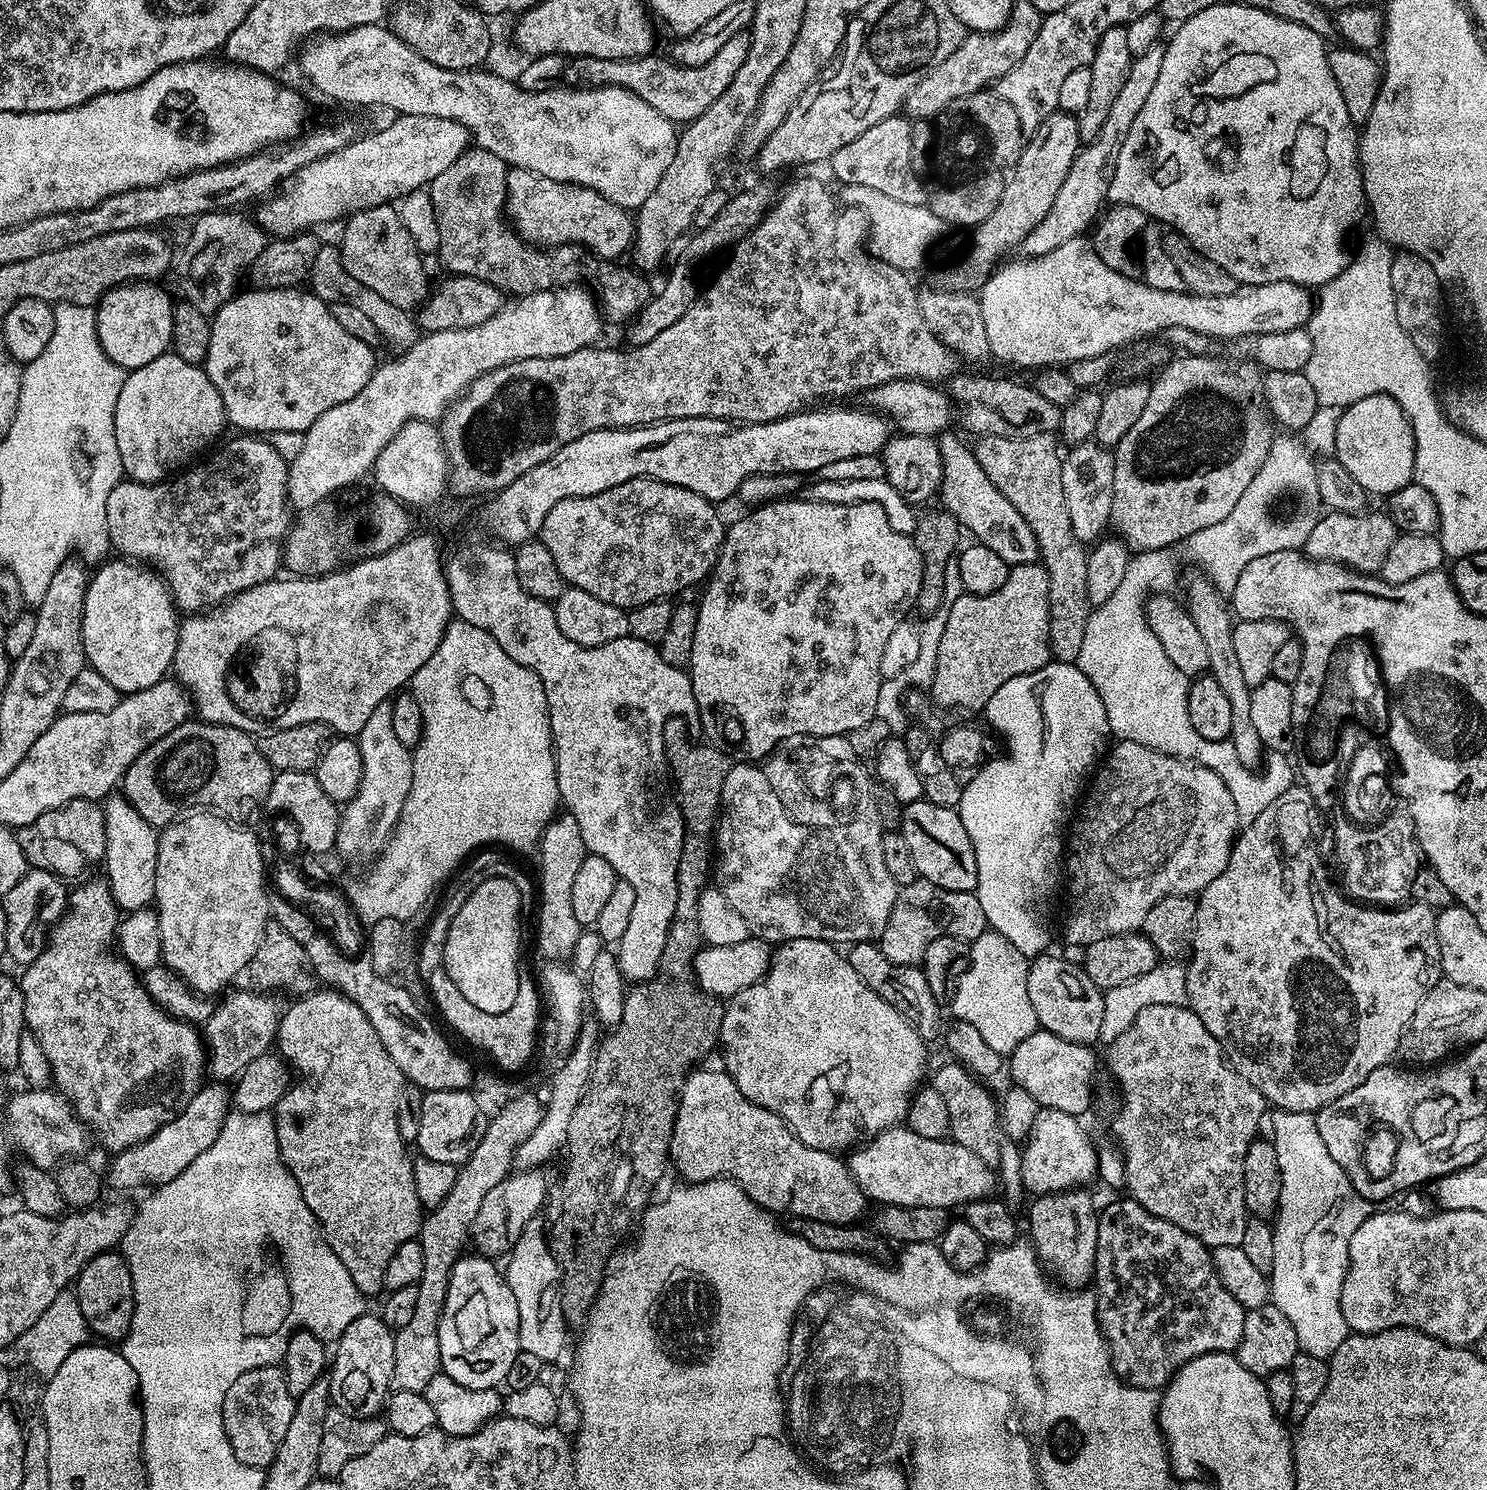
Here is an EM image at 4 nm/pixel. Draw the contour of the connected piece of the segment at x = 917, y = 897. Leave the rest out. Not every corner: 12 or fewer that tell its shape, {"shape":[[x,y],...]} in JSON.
{"shape":[[918,878],[897,891],[878,943],[919,965],[934,938],[987,928],[975,892]]}

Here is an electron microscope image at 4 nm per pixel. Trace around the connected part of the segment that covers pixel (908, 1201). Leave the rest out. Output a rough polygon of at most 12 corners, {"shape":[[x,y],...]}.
{"shape":[[897,1126],[846,1163],[880,1206],[989,1199],[993,1165]]}

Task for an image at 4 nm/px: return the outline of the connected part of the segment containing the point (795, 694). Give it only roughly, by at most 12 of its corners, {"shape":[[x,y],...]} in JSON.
{"shape":[[874,502],[727,525],[686,664],[760,762],[876,719],[923,562]]}

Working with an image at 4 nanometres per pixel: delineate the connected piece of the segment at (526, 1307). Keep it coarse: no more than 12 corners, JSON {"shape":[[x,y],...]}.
{"shape":[[529,1226],[506,1257],[520,1349],[564,1350],[560,1263]]}

